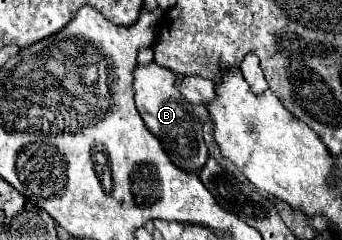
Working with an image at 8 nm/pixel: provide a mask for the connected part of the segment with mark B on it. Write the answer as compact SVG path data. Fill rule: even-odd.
M154 61L148 65L138 65L134 71L136 107L138 107L140 117L144 119L144 125L148 127L148 131L160 139L170 161L186 173L198 173L208 159L206 143L202 139L202 123L194 121L192 105L184 99L184 95L180 95L176 81L178 81L178 77L174 71L162 67Z

